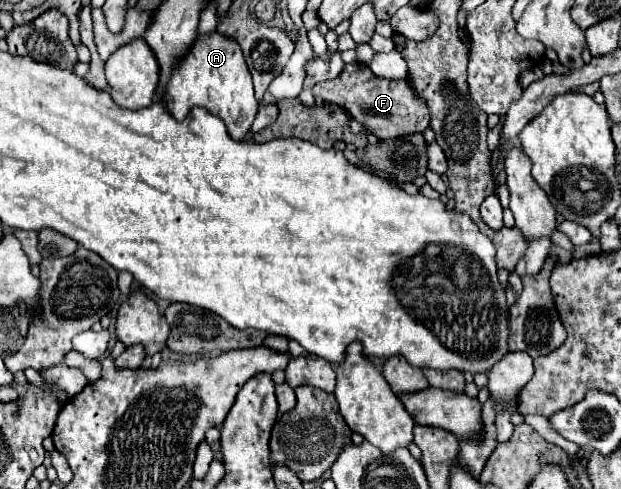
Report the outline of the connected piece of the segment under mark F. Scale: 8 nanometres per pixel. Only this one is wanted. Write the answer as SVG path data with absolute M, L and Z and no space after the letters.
M360 62L346 64L336 78L318 82L314 86L314 96L320 98L322 102L334 102L346 108L346 112L354 120L362 122L380 140L392 140L392 138L424 132L430 124L428 106L416 94L416 90L408 86L408 80L392 82L388 78L380 78L366 64Z

